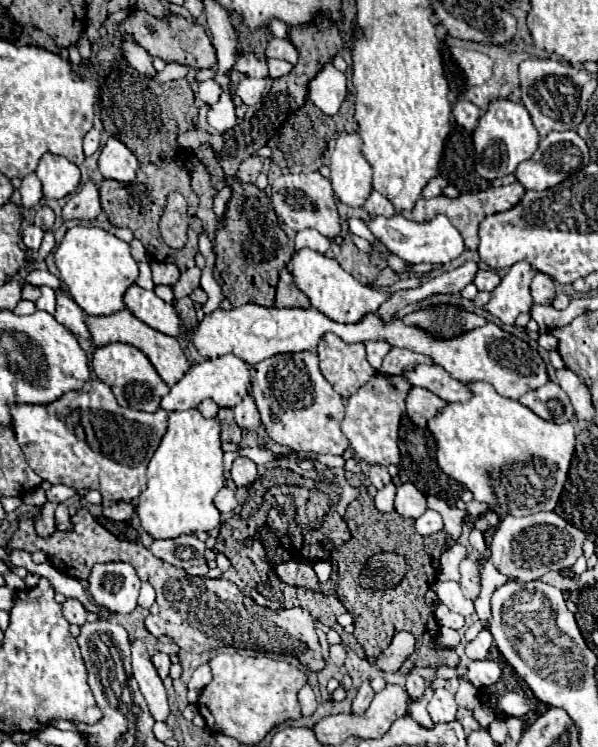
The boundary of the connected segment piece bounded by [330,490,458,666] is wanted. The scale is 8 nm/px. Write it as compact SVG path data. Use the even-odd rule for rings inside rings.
M368 490L362 492L346 508L344 520L352 532L352 538L332 550L334 570L330 580L336 584L338 600L354 616L354 638L364 648L366 656L378 656L390 644L396 632L406 630L416 638L418 656L414 658L416 662L412 662L414 666L456 666L458 656L448 656L448 652L438 652L432 648L432 640L438 634L440 626L434 618L434 606L424 598L424 592L436 580L442 546L448 541L448 535L440 531L432 536L420 536L414 528L414 518L404 518L398 512L384 514L376 510L372 494ZM436 546L440 548L439 552L436 552ZM378 552L396 552L404 556L408 572L396 588L370 590L360 586L358 576L366 566L366 560Z

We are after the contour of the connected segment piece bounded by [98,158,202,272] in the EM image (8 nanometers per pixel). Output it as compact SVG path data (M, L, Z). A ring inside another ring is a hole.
M172 160L164 166L154 166L154 164L142 164L138 168L138 176L134 182L118 182L118 180L104 180L98 184L98 190L100 190L100 200L102 200L102 208L108 212L108 220L114 224L114 226L124 226L124 228L130 228L134 232L134 236L144 244L144 248L148 250L148 254L158 260L158 262L170 262L170 264L176 264L180 268L180 272L188 270L190 266L194 266L194 256L198 252L198 234L202 232L202 224L200 220L196 218L196 208L198 208L198 196L192 192L192 186L190 186L190 176L188 176L188 170L184 168L184 162L182 160ZM170 192L182 192L186 202L188 202L188 218L190 218L190 228L188 228L188 242L186 242L186 248L182 250L174 250L170 246L164 244L162 236L160 236L160 228L158 228L158 222L160 222L160 216L164 212L164 206L166 206L166 196Z

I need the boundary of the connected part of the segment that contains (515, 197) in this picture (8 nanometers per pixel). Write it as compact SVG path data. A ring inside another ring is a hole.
M514 182L510 186L500 186L500 188L486 188L482 192L476 194L460 194L456 198L448 198L444 194L436 196L436 198L420 198L414 206L412 212L398 212L408 220L416 220L416 222L424 222L424 220L432 220L432 216L436 216L436 212L444 212L444 216L448 216L448 220L454 224L454 228L462 234L464 238L464 246L466 250L476 250L478 248L478 224L488 216L488 214L496 214L496 212L504 212L510 210L514 204L520 202L520 198L524 196L524 188L522 184Z

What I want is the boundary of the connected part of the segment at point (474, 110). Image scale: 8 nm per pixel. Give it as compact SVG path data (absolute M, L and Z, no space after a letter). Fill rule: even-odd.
M460 100L460 102L456 102L456 104L454 104L452 114L454 114L454 118L456 118L456 124L458 124L458 126L462 126L462 128L464 128L464 130L468 130L468 132L472 132L472 130L476 128L476 124L478 124L480 108L478 108L478 106L474 106L474 104L472 104L472 102L468 102L468 100Z

